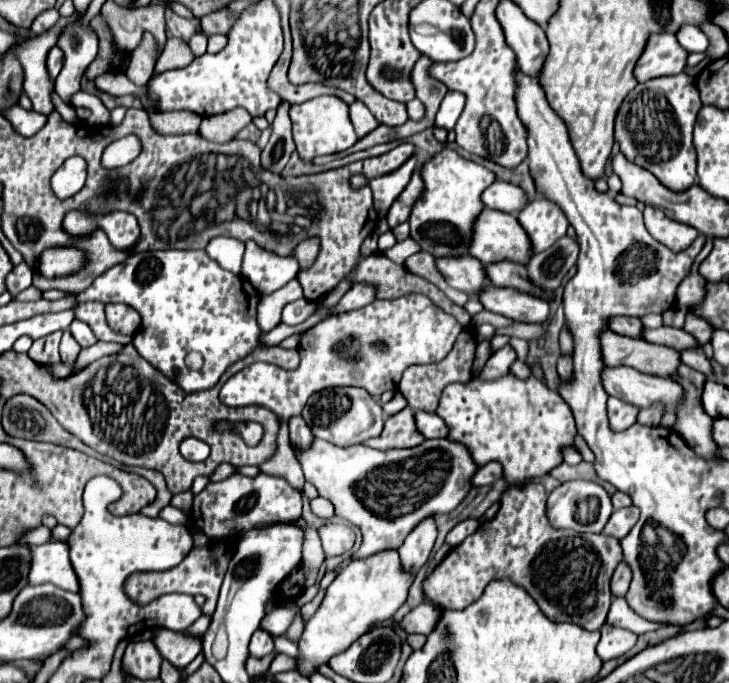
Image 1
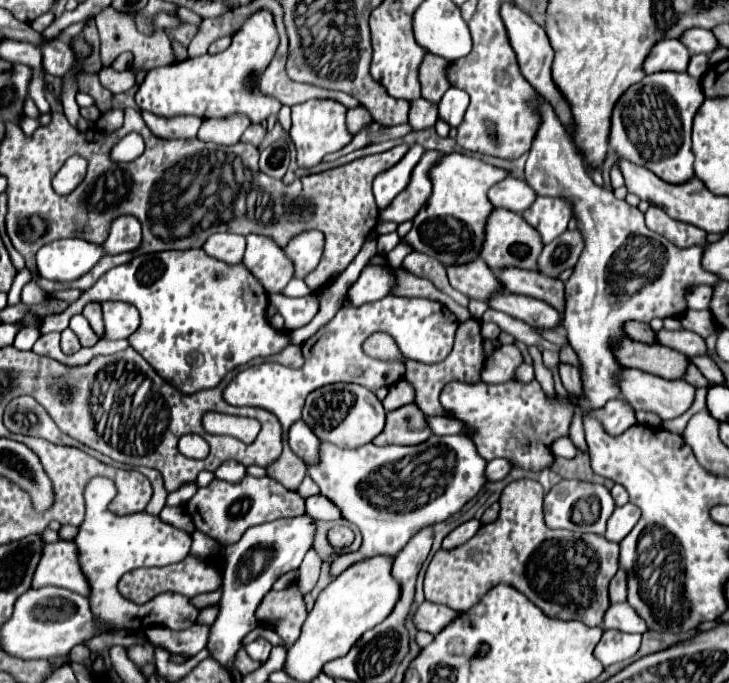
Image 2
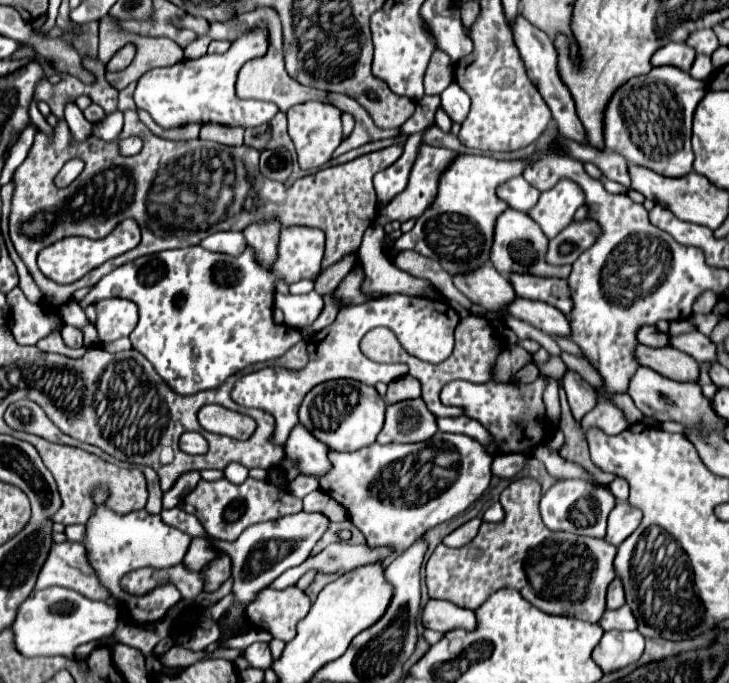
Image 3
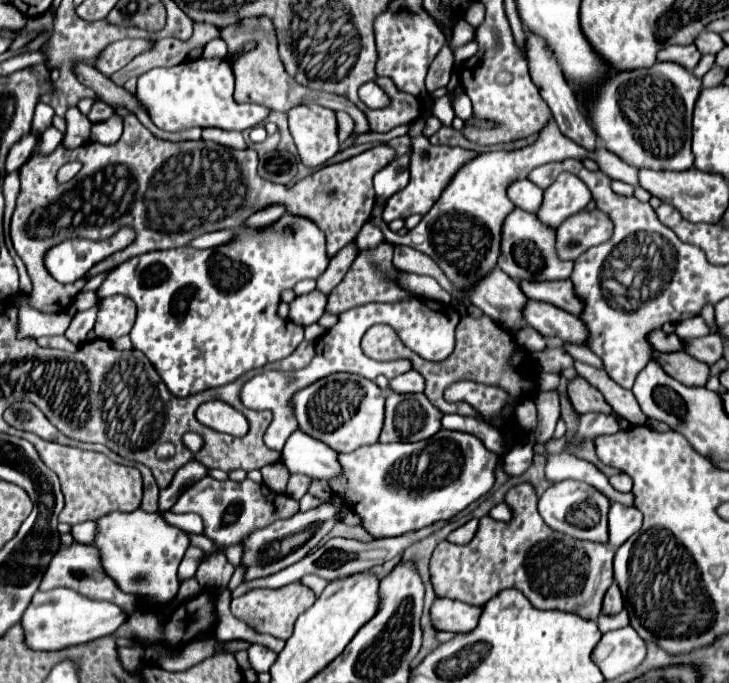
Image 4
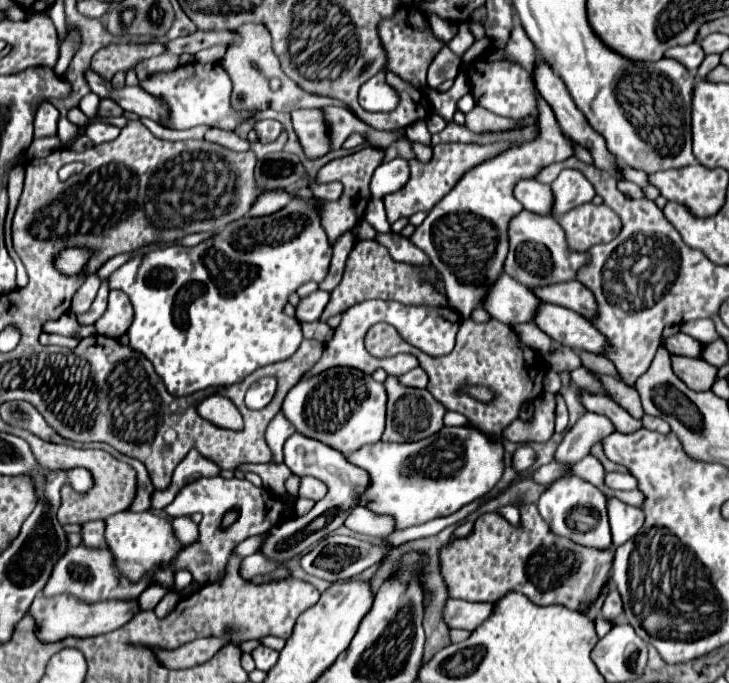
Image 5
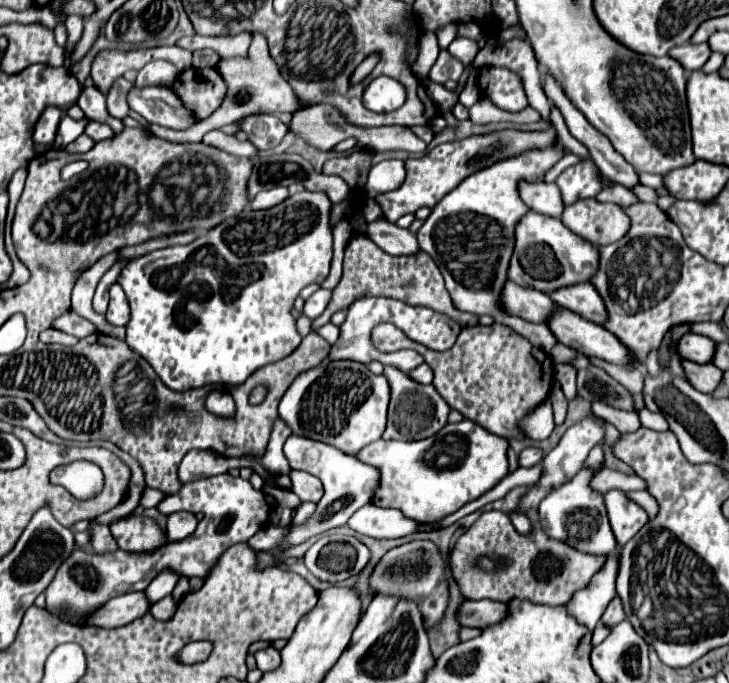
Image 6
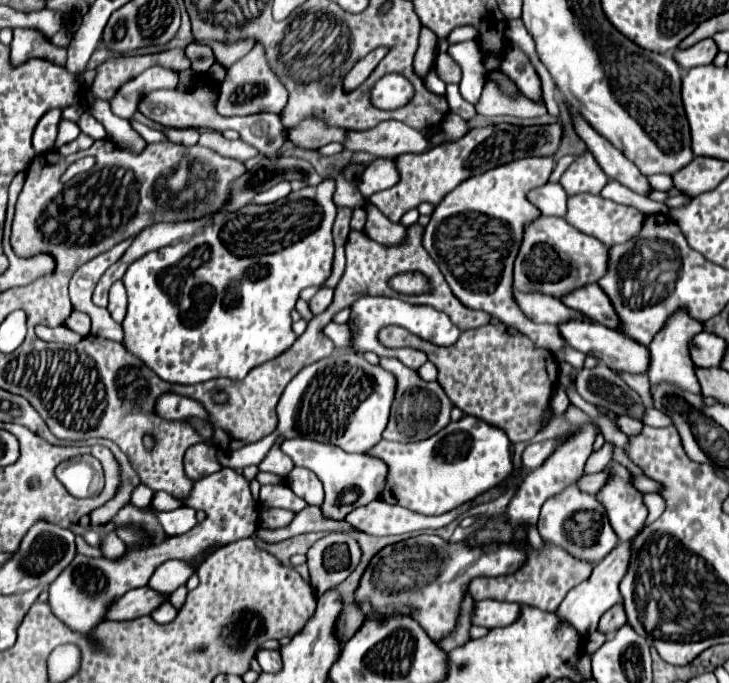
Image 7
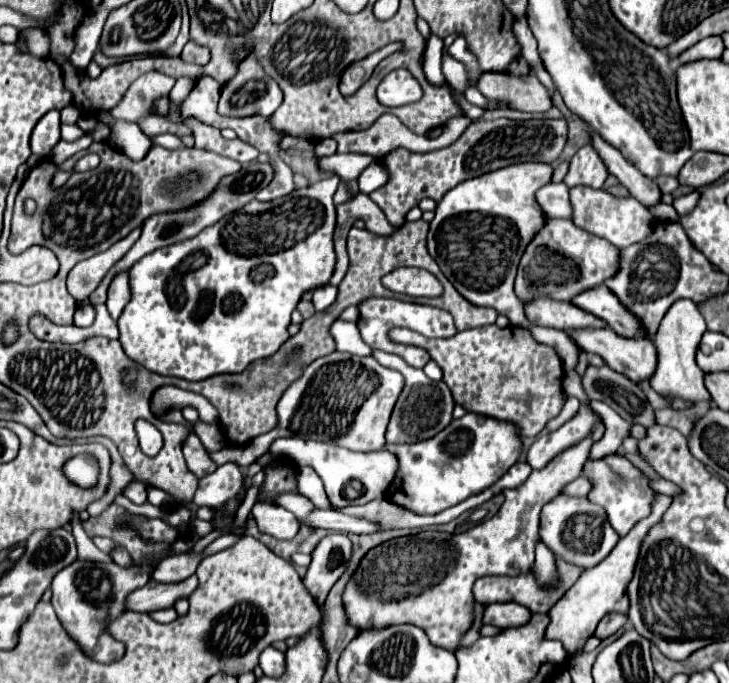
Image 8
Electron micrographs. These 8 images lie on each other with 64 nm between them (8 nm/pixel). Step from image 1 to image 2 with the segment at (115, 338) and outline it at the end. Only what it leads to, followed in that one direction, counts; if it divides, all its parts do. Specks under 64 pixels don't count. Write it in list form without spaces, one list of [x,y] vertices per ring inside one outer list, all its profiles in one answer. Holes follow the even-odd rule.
[[[98,302],[86,304],[84,316],[86,316],[86,320],[90,322],[90,326],[94,328],[94,332],[96,332],[98,336],[102,336],[102,332],[104,332],[104,322],[102,322],[102,310],[100,310],[100,304],[98,304]]]

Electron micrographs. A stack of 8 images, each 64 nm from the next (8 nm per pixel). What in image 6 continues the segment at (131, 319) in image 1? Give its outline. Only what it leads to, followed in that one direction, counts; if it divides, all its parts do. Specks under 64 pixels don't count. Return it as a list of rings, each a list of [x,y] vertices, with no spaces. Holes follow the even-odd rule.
[[[114,284],[114,286],[110,288],[110,306],[108,306],[106,318],[108,318],[114,326],[126,326],[126,322],[128,322],[128,318],[130,318],[128,300],[126,300],[124,290],[120,288],[120,284]]]

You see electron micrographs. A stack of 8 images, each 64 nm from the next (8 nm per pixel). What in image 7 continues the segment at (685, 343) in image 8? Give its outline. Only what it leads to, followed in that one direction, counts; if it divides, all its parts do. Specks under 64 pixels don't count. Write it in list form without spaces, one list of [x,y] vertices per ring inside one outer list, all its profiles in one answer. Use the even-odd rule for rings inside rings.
[[[684,308],[680,312],[674,312],[666,320],[664,328],[658,332],[658,336],[648,346],[650,348],[650,358],[652,358],[650,368],[648,368],[648,376],[650,376],[652,386],[668,382],[668,384],[676,384],[678,388],[682,388],[686,392],[702,394],[700,392],[700,382],[696,380],[696,366],[692,364],[692,358],[690,358],[690,342],[702,330],[704,330],[704,322],[688,316],[688,312],[684,312]]]

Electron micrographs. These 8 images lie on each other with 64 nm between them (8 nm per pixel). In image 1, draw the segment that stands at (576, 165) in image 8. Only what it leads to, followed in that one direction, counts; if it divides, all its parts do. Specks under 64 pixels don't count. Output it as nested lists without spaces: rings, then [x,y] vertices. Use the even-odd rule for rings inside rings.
[[[542,196],[532,200],[518,214],[518,222],[528,232],[534,246],[534,254],[542,252],[544,248],[550,248],[558,238],[566,236],[568,228],[564,210],[556,202],[550,202],[548,198]]]

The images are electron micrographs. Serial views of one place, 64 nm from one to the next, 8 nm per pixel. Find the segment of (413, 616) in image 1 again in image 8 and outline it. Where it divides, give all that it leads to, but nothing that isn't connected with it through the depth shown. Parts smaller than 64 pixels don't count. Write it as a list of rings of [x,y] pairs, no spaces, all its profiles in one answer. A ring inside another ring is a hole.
[[[516,602],[506,604],[488,604],[484,612],[484,624],[494,624],[498,628],[512,628],[528,624],[532,618],[532,612]]]

